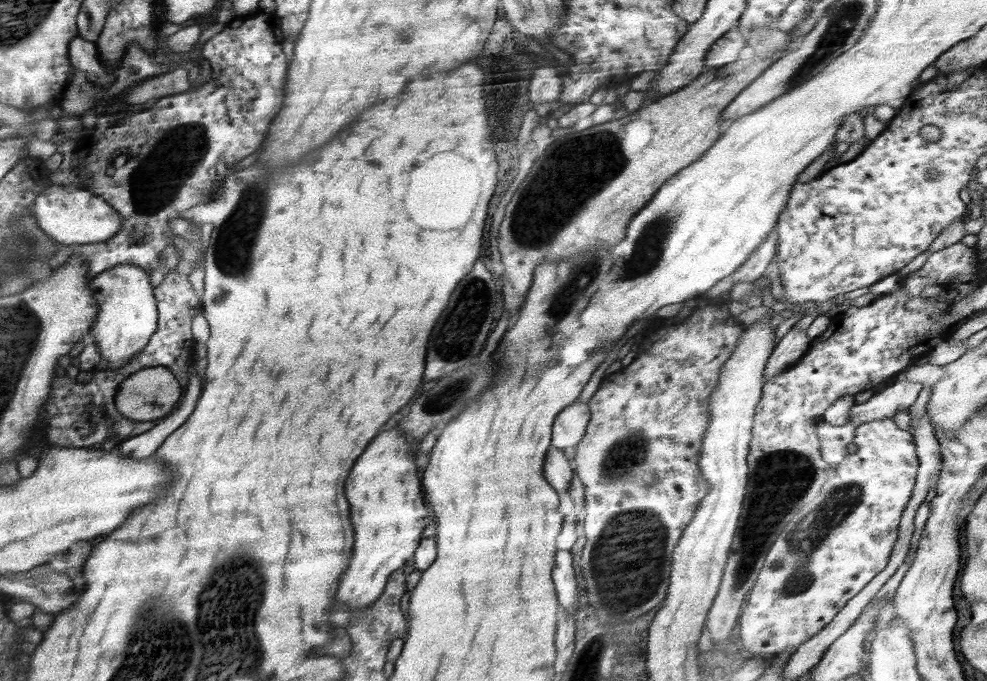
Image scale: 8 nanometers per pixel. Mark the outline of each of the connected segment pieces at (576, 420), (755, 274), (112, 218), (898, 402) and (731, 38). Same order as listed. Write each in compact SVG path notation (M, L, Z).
M579 400L562 409L556 415L552 425L552 444L554 444L554 447L564 450L564 448L578 446L580 440L584 437L590 417L588 403Z
M765 240L752 254L746 259L746 262L740 265L729 277L732 284L738 282L754 282L764 276L771 265L772 258L776 253L776 243L774 240Z
M53 185L37 196L33 214L41 230L56 243L65 245L96 244L111 240L121 227L124 217L102 197L74 185Z
M897 379L890 387L875 392L868 401L856 403L850 410L848 420L854 421L858 426L870 421L891 418L898 410L908 409L914 404L921 385L910 380Z
M738 29L726 32L719 40L716 40L708 49L704 57L704 67L701 74L721 65L733 63L738 60L740 50L747 45L746 35Z

